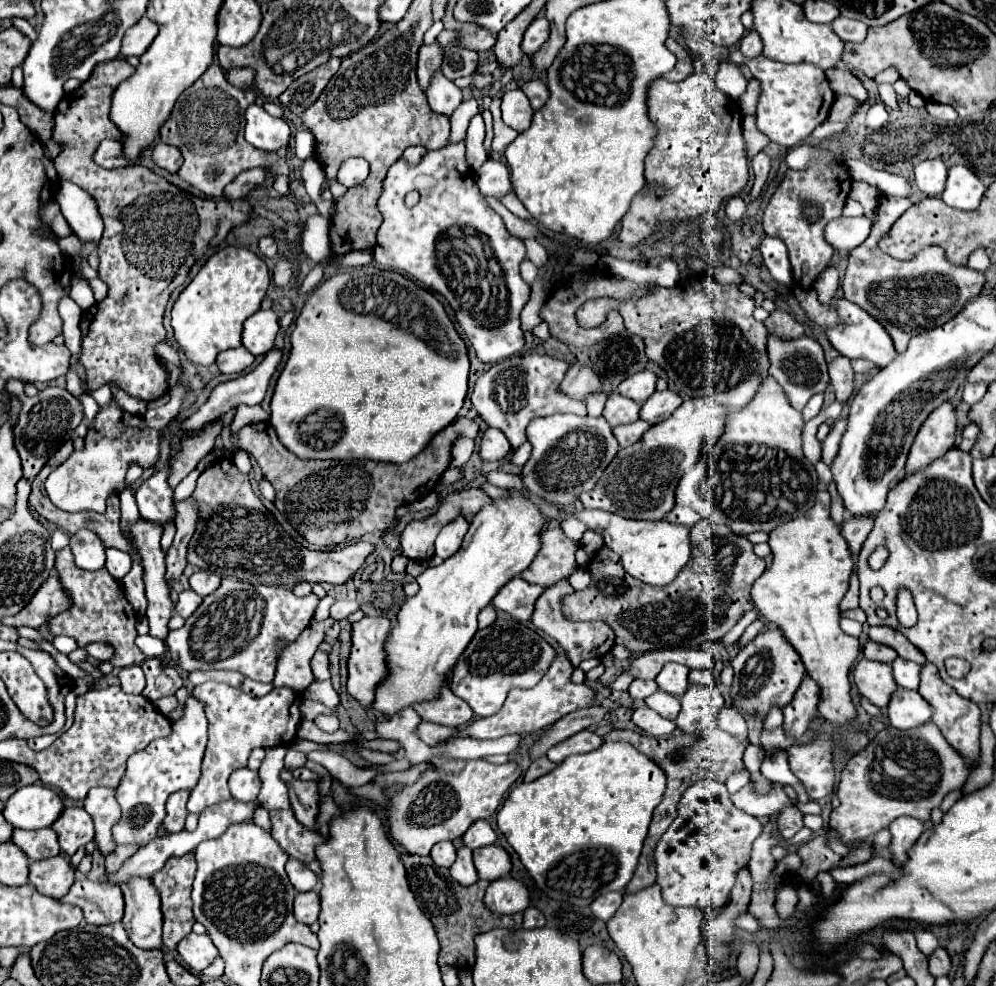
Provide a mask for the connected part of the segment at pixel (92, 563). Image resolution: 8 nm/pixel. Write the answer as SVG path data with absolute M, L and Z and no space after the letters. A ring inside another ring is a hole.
M79 529L77 535L71 535L69 547L75 555L75 565L85 571L97 571L105 565L105 547L97 533L89 529Z

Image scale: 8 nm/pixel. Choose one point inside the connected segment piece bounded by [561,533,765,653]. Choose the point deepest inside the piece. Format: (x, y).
(703, 603)

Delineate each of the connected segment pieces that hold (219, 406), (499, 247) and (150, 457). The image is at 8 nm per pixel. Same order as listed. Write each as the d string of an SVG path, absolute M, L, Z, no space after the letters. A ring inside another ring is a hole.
M271 349L253 371L217 385L207 403L201 405L201 409L195 415L191 415L187 421L181 423L181 429L197 431L205 423L225 415L231 407L237 407L239 403L247 405L261 403L269 387L269 379L275 373L279 361L281 361L281 349Z
M465 141L427 151L415 165L397 159L387 171L377 207L383 223L373 249L375 263L401 269L441 293L455 309L457 321L471 339L479 361L497 363L523 349L519 313L531 293L519 275L525 245L505 229L501 215L481 197L475 171L465 159ZM411 191L419 193L419 203L407 207L405 197Z
M113 397L109 407L99 407L99 413L87 427L85 445L81 451L73 451L67 461L63 461L45 481L45 491L53 505L63 511L95 511L105 513L109 495L121 495L125 489L125 473L131 463L143 469L153 467L159 461L157 447L159 431L151 429L145 419L127 413Z

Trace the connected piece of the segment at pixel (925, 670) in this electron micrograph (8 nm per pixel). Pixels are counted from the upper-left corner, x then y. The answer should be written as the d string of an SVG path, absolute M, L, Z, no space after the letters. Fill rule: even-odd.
M925 663L921 667L921 685L919 685L921 697L931 705L933 717L931 721L939 727L947 743L957 749L969 763L975 763L979 757L979 707L973 701L963 699L961 695L955 693L953 687L949 687L945 681L941 681L937 667L933 663Z

